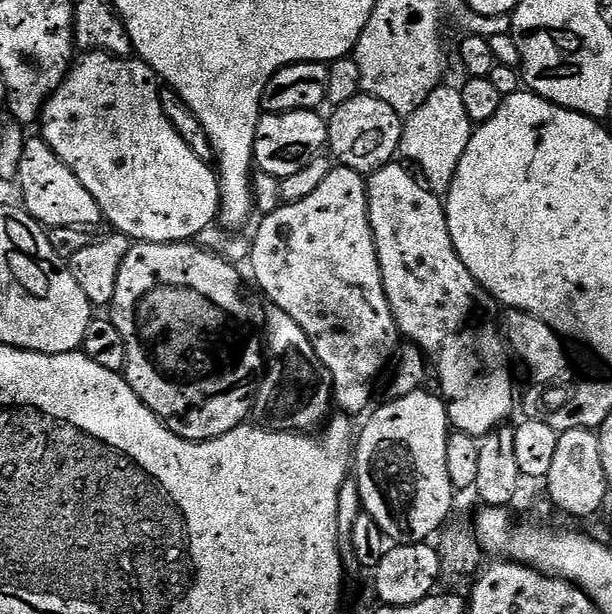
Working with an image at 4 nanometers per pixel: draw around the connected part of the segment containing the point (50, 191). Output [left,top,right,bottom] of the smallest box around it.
[18,138,101,228]

